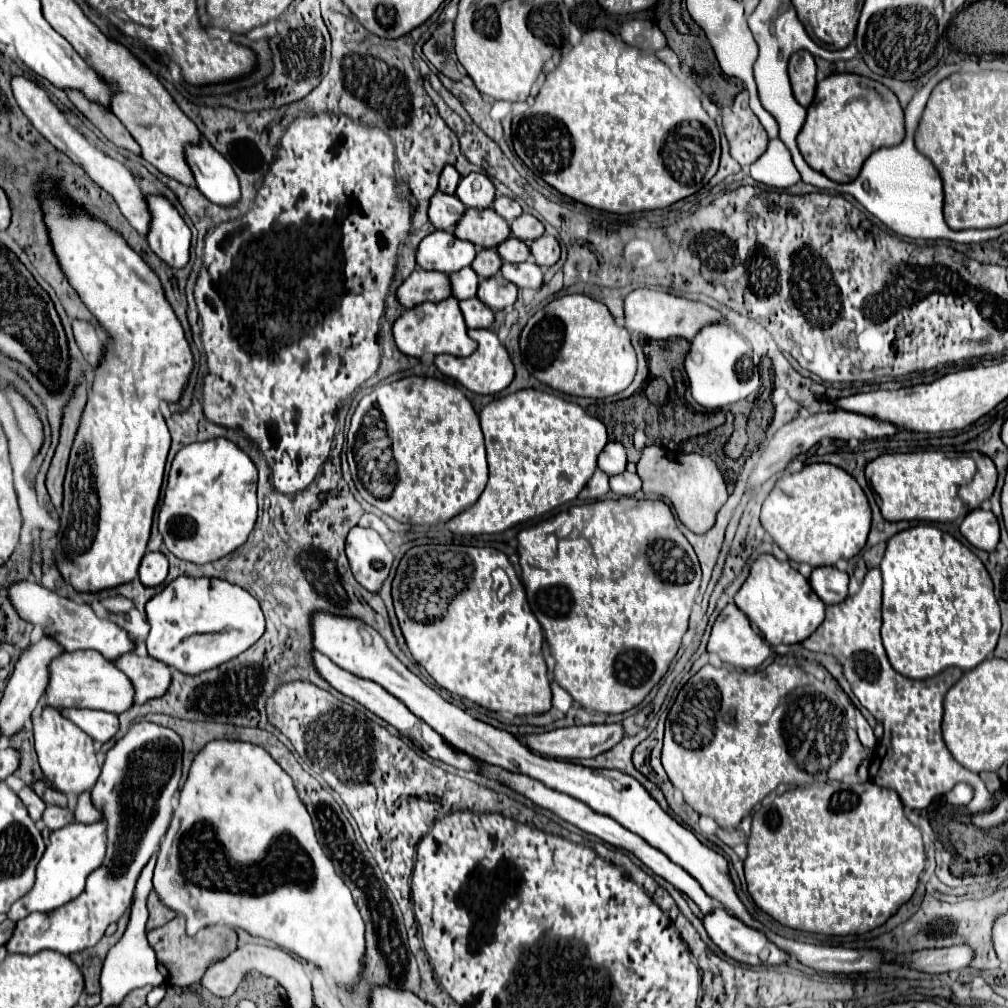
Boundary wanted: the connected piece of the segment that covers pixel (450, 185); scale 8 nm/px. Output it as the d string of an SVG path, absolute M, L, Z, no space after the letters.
M444 166L442 174L440 174L440 190L446 194L454 194L458 182L460 182L458 170L454 166Z

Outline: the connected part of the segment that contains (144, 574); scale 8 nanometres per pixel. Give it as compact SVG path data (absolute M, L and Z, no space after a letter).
M146 552L140 564L140 582L144 586L158 586L166 580L168 560L162 552Z

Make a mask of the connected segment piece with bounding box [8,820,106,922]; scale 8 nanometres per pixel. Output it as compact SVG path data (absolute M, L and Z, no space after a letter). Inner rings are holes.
M98 820L94 824L72 822L50 834L50 844L36 868L36 882L28 894L24 894L8 912L10 920L20 920L32 912L48 912L80 896L86 888L86 878L90 872L100 868L106 852L106 824Z

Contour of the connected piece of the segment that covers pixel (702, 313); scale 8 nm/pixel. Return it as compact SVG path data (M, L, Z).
M638 288L624 298L624 326L628 330L636 330L638 334L646 338L654 338L654 340L668 340L674 336L692 340L702 326L706 326L708 322L718 322L718 320L722 320L722 316L714 308L702 302L694 302L694 300L686 300L680 296L662 292L662 290Z

